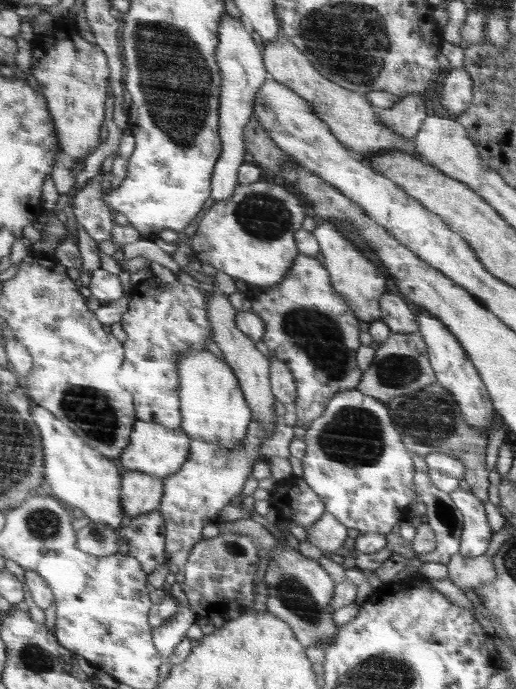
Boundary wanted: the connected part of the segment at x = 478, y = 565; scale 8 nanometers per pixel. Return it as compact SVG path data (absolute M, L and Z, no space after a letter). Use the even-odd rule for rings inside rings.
M458 553L450 557L449 563L446 566L448 571L447 577L462 590L464 588L471 588L474 591L478 591L483 584L489 584L489 582L492 582L497 577L493 557L486 554L472 558Z

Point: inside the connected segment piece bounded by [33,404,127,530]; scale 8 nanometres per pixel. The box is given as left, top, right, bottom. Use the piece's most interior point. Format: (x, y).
(82, 477)

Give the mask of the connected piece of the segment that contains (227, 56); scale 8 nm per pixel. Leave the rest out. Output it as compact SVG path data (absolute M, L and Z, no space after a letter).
M228 13L221 16L218 27L218 48L215 55L220 66L221 87L219 94L219 135L222 140L222 154L218 157L217 168L213 176L212 200L221 201L229 199L238 186L238 171L245 163L244 154L244 125L253 116L253 100L257 90L268 79L267 70L263 63L263 52L258 49L249 29L241 19L234 18Z

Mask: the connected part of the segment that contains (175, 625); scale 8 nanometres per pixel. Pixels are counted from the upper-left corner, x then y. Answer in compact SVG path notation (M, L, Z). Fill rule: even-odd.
M184 604L180 605L180 612L168 623L160 628L156 628L154 633L155 642L158 650L169 658L175 653L175 650L182 644L182 641L188 636L192 624L198 619L193 609L186 608Z

